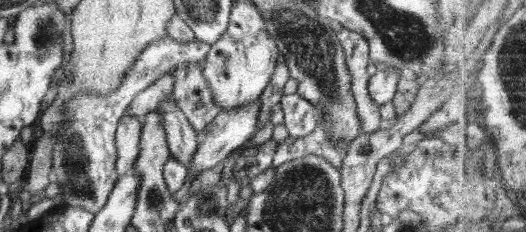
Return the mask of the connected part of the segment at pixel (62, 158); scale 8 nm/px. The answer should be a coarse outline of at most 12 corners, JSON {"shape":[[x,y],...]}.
{"shape":[[168,36],[106,95],[78,91],[52,137],[62,207],[92,214],[119,175],[115,133],[138,92],[211,45]]}

